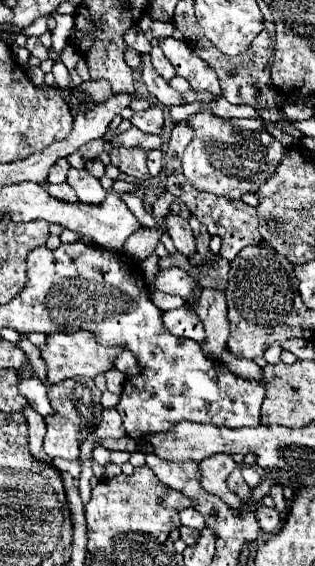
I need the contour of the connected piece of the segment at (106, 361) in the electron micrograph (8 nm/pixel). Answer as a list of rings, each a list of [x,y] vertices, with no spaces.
[[[80,330],[74,334],[50,334],[46,348],[42,348],[42,358],[48,364],[48,384],[58,384],[64,378],[74,378],[74,376],[88,376],[94,378],[98,374],[104,374],[114,368],[114,360],[120,354],[120,346],[100,346],[92,334]]]

